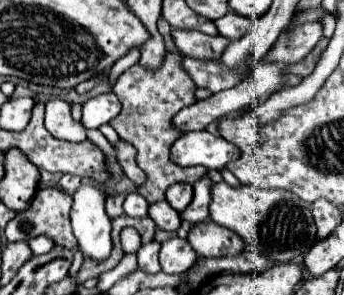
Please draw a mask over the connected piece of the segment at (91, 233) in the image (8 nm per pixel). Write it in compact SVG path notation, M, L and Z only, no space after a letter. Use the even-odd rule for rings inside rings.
M81 185L73 195L71 227L85 259L105 261L111 253L111 219L105 213L105 193Z

